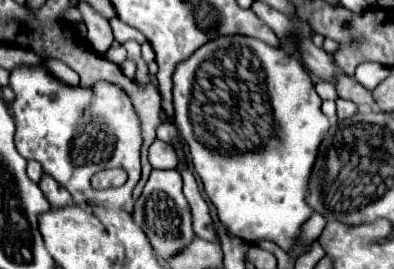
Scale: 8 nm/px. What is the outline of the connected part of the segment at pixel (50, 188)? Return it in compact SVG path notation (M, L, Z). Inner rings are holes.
M43 173L41 181L39 181L39 187L41 187L41 191L45 193L47 201L51 203L51 207L65 207L65 205L73 205L71 193L69 193L61 183L57 183L53 177L49 177L47 173Z

